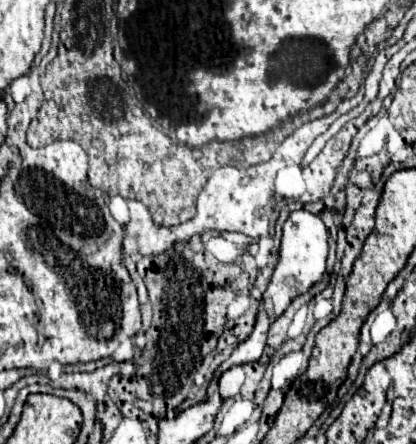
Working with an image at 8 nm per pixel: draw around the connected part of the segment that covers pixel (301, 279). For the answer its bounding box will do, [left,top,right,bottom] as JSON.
[264,210,328,316]

